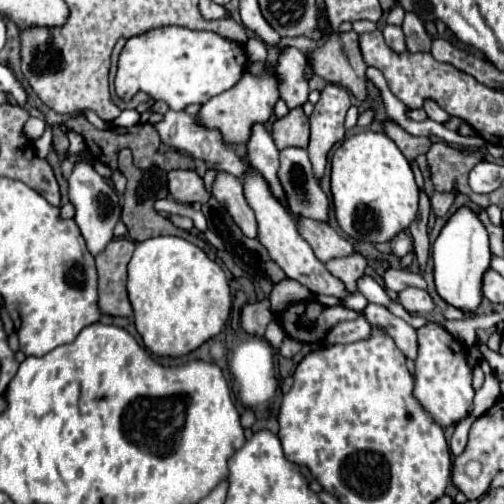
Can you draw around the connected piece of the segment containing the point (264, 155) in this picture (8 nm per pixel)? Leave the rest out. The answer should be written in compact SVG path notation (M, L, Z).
M254 123L246 149L248 149L246 161L266 179L266 183L270 183L272 195L290 211L290 205L286 203L286 193L282 191L282 183L278 183L278 167L280 167L278 153L280 151L276 149L272 135L266 131L262 123Z

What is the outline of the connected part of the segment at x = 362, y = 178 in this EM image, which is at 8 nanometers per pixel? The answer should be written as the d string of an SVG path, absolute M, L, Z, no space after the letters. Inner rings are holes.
M358 133L332 155L332 203L342 231L352 241L384 243L408 229L418 213L418 187L408 159L384 133Z

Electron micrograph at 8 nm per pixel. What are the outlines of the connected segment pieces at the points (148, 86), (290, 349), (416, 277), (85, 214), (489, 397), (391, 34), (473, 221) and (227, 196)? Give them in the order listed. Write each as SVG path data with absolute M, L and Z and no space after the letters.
M178 25L154 27L150 31L144 31L142 35L132 35L126 41L126 45L120 53L120 61L118 61L116 93L118 93L118 97L130 101L136 93L144 91L154 101L164 101L170 109L182 111L190 103L202 105L208 99L212 99L214 95L220 95L220 93L228 91L230 87L234 87L242 79L246 63L248 63L248 55L246 55L244 45L228 41L226 37L222 37L214 31L194 31L194 29L178 27Z
M286 337L284 343L280 345L280 355L282 355L282 357L294 357L300 349L302 349L302 343L298 343L296 339Z
M386 269L384 271L384 277L382 277L382 283L388 291L402 291L406 287L420 287L420 289L426 289L426 283L424 283L424 277L420 273L412 273L408 269Z
M82 159L82 163L78 163L78 167L74 167L74 171L68 179L68 197L76 209L74 221L78 223L78 229L86 241L88 251L92 255L98 255L112 241L112 229L120 221L118 193L114 191L114 187L110 187L110 183L104 177L100 177L94 171L92 163L86 163L86 159Z
M486 361L480 363L480 367L484 369L484 385L476 391L474 395L474 407L472 407L472 413L476 417L484 415L498 399L500 399L500 381L496 379L496 375L492 373L492 369L488 367Z
M386 25L386 29L382 31L384 33L384 39L386 39L386 45L398 53L406 51L406 37L402 33L400 27L394 27L394 25Z
M468 205L456 209L456 213L446 221L446 225L442 227L440 235L432 245L432 259L434 259L434 285L440 299L450 307L460 309L466 317L474 317L484 297L482 279L484 273L490 269L492 261L488 229L480 221L476 211L472 211Z
M220 171L214 183L214 189L212 189L212 197L218 199L218 203L222 203L226 213L230 213L230 217L234 219L234 223L240 227L240 231L246 237L250 239L258 237L258 225L256 225L254 211L250 211L242 185L238 183L236 177Z

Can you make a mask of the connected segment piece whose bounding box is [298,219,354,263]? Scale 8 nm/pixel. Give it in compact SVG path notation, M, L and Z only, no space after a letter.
M300 219L298 231L310 243L314 255L324 263L334 257L346 257L354 253L354 245L340 237L328 223L318 223L316 219Z

